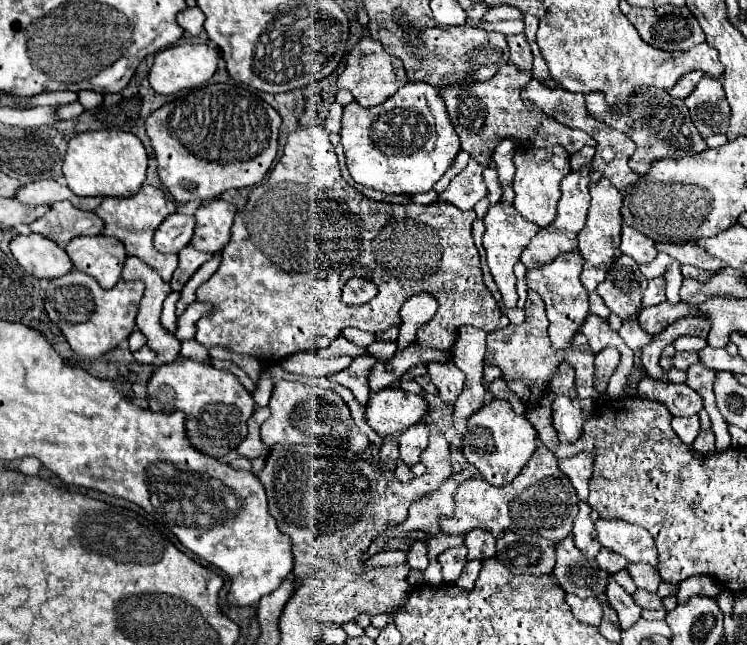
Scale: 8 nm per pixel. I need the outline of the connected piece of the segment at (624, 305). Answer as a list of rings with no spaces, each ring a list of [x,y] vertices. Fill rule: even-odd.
[[[621,255],[611,271],[607,271],[607,279],[599,285],[599,295],[605,305],[619,315],[619,319],[633,319],[639,313],[643,291],[647,289],[647,279],[639,271],[635,259]]]

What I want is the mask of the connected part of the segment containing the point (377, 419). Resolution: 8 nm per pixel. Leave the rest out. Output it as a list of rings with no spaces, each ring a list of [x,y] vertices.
[[[387,387],[375,395],[371,395],[369,403],[367,403],[367,421],[369,425],[377,431],[377,435],[381,437],[387,437],[387,435],[395,435],[395,433],[403,433],[407,431],[411,425],[417,425],[424,419],[429,411],[429,405],[427,401],[421,397],[421,395],[411,395],[411,393],[405,393],[401,389],[395,389],[395,387]]]

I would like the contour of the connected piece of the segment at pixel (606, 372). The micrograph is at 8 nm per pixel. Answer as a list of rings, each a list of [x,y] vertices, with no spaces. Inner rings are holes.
[[[603,349],[595,355],[595,387],[603,393],[607,389],[609,377],[613,375],[615,367],[619,365],[619,351],[617,349]]]

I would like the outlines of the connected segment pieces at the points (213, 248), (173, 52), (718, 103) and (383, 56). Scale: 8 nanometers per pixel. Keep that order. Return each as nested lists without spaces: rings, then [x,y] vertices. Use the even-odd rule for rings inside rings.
[[[211,199],[195,211],[195,235],[191,245],[205,253],[219,253],[231,237],[235,205],[223,199]]]
[[[189,43],[173,45],[173,47],[163,49],[163,51],[159,51],[155,55],[153,67],[149,71],[149,83],[161,95],[177,93],[181,89],[199,87],[201,83],[209,81],[215,75],[217,63],[219,63],[219,49],[215,49],[215,47],[209,47],[209,45],[189,45]]]
[[[705,75],[699,81],[699,85],[693,89],[693,93],[685,99],[685,105],[689,107],[695,127],[705,139],[709,135],[727,131],[731,109],[729,109],[729,103],[725,99],[725,91],[719,79]]]
[[[363,37],[351,49],[351,53],[347,57],[347,63],[345,63],[345,69],[339,75],[339,79],[337,79],[337,87],[351,91],[353,97],[355,97],[355,101],[361,107],[381,105],[387,97],[391,97],[405,83],[407,83],[407,75],[403,71],[403,63],[397,57],[385,53],[385,49],[381,47],[381,43],[375,41],[375,39],[371,39],[371,37]]]

